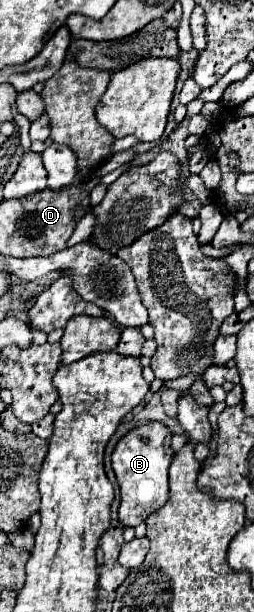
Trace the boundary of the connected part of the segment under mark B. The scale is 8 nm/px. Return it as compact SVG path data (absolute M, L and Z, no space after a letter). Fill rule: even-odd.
M148 422L130 430L114 448L112 468L120 486L118 520L122 526L138 526L168 500L168 468L172 464L170 450L172 432L162 422Z

